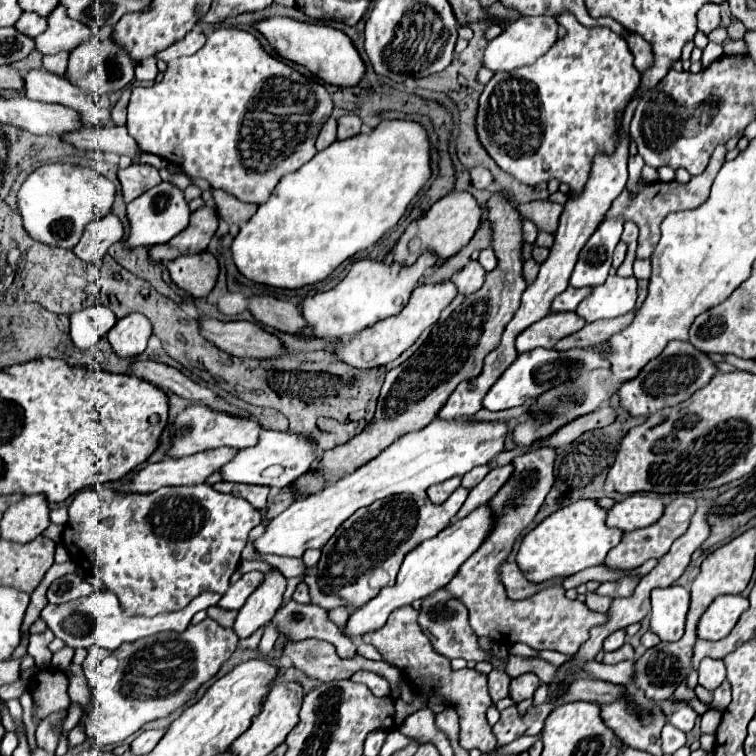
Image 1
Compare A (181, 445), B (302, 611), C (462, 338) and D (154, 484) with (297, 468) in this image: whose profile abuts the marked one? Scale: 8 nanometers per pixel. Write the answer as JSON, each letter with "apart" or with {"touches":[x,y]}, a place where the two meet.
{"A":{"touches":[255,443]},"B":"apart","C":{"touches":[301,475]},"D":{"touches":[229,461]}}

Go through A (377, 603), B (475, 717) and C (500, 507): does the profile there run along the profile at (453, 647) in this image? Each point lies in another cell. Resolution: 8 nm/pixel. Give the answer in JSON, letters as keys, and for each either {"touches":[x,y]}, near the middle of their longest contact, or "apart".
{"A":{"touches":[432,592]},"B":{"touches":[430,640]},"C":{"touches":[466,609]}}

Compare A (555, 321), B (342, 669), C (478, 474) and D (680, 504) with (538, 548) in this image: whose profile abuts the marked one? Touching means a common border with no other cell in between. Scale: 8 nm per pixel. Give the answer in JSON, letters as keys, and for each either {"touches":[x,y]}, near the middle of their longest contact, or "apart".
{"A":"apart","B":"apart","C":"apart","D":{"touches":[613,547]}}

